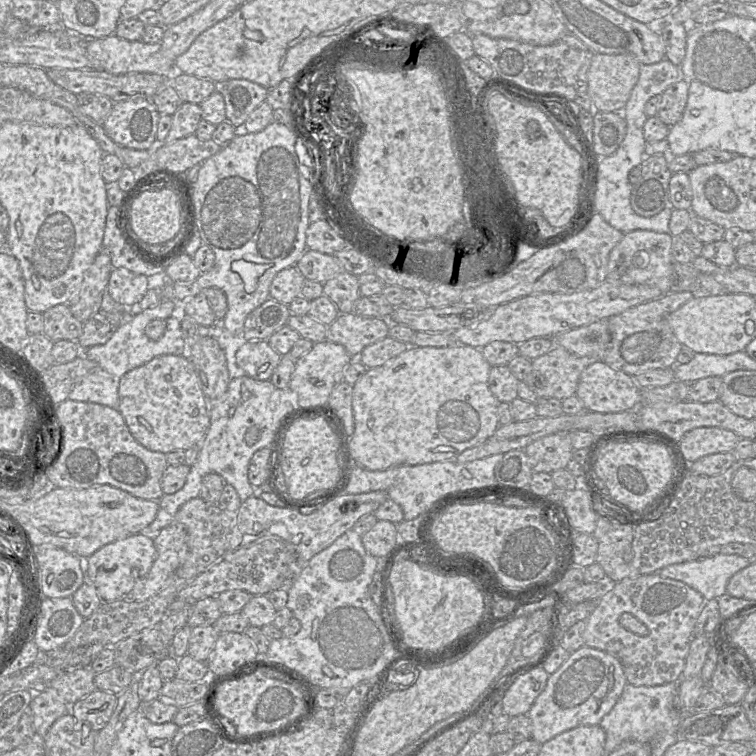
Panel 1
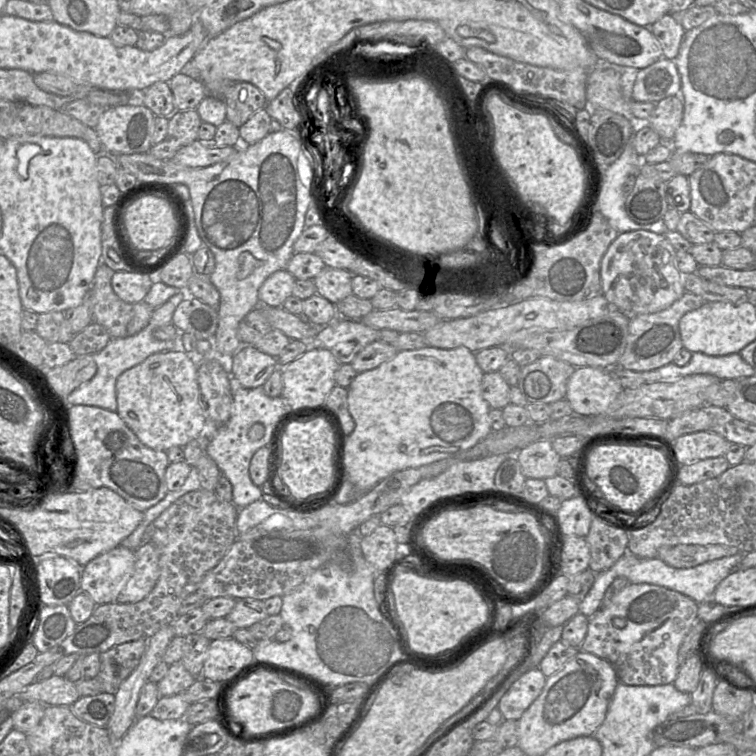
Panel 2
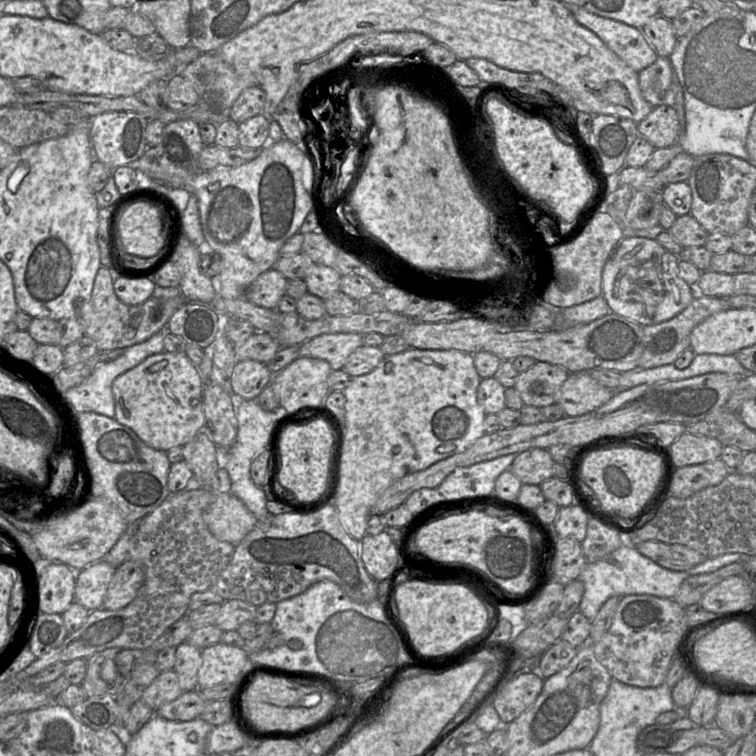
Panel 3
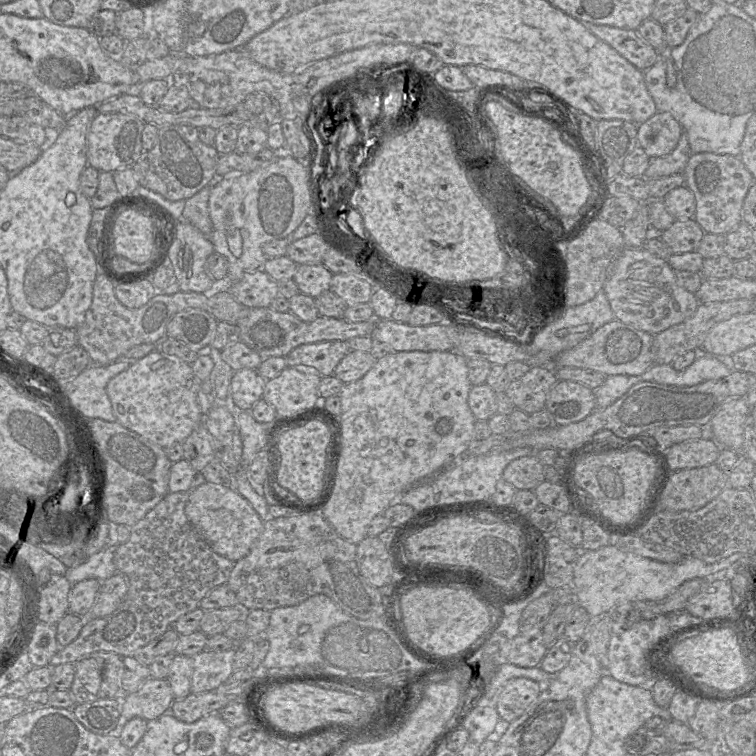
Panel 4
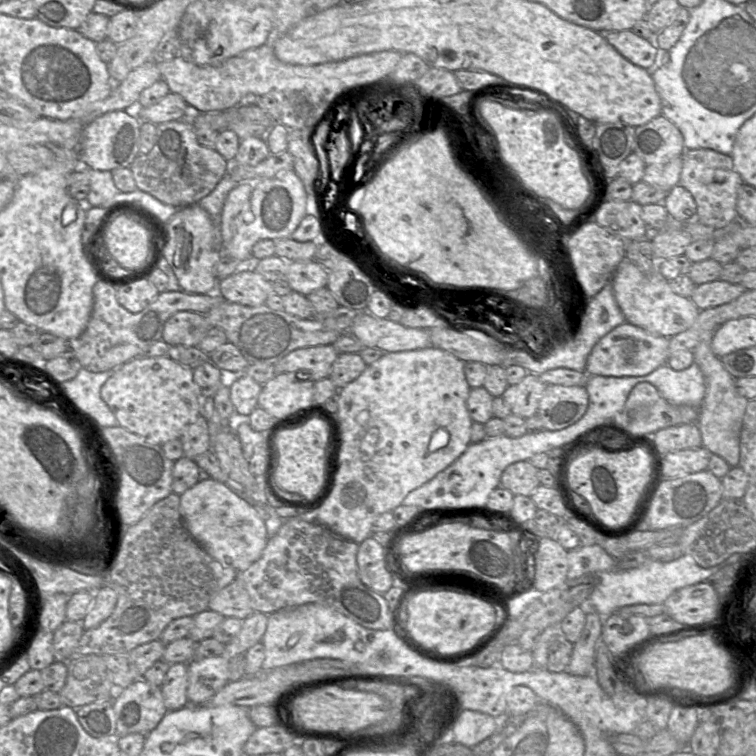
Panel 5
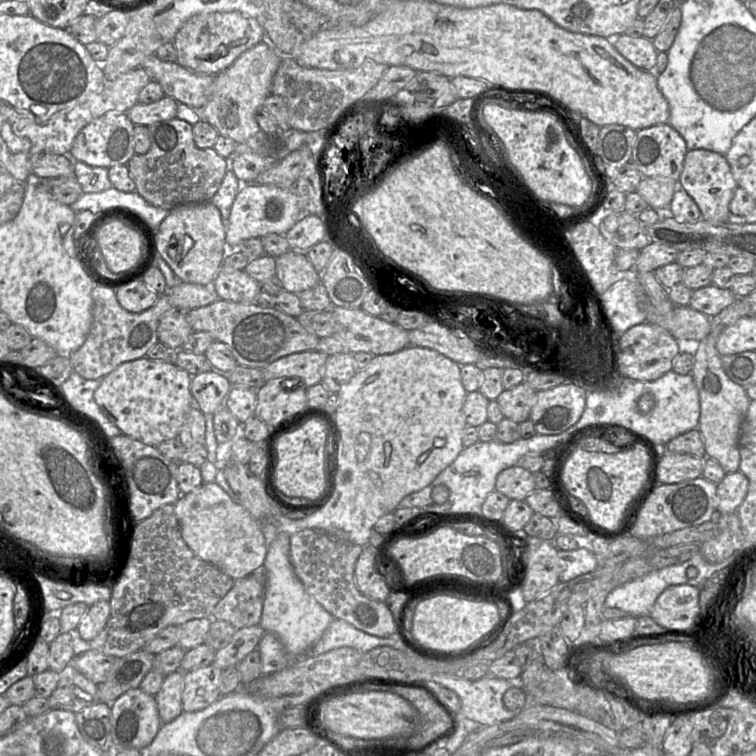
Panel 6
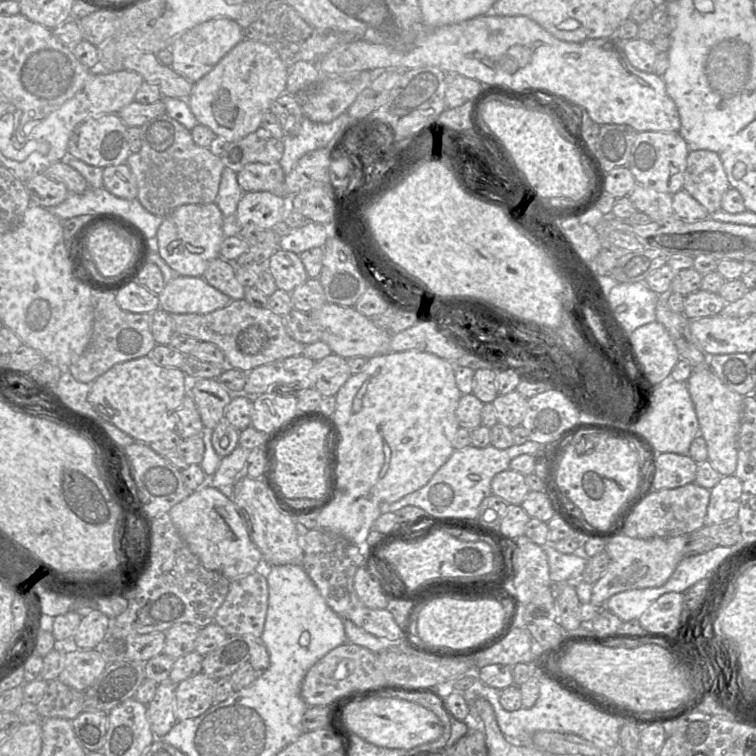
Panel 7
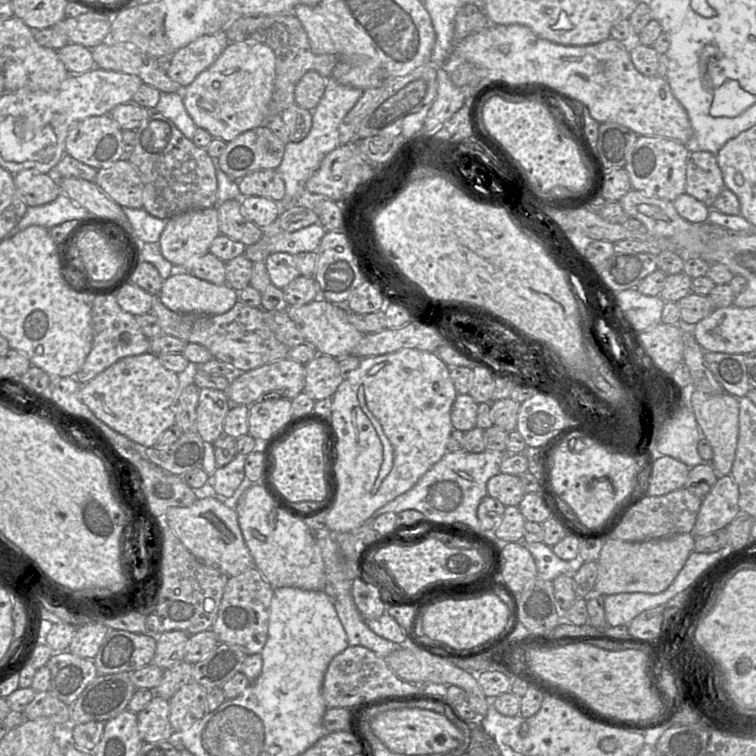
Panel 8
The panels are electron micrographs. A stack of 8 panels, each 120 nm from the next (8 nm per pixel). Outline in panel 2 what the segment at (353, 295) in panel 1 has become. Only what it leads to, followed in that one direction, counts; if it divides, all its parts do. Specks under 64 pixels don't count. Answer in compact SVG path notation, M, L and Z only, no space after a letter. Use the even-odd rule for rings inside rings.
M326 266L314 279L317 294L325 297L331 303L337 304L352 291L352 273L347 269Z

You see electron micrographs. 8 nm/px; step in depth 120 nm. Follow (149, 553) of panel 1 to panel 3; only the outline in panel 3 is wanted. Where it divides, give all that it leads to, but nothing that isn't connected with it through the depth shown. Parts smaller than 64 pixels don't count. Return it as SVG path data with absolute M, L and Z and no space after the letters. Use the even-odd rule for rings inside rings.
M104 561L83 568L75 582L74 601L89 611L102 608L108 585L115 571L116 568Z

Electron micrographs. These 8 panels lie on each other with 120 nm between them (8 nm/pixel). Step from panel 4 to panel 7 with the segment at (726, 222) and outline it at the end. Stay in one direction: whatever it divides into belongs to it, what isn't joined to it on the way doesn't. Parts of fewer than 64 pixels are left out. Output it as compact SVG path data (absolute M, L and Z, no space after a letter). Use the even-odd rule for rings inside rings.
M710 150L689 152L683 190L705 207L709 216L721 209L722 197L729 188L718 153Z

